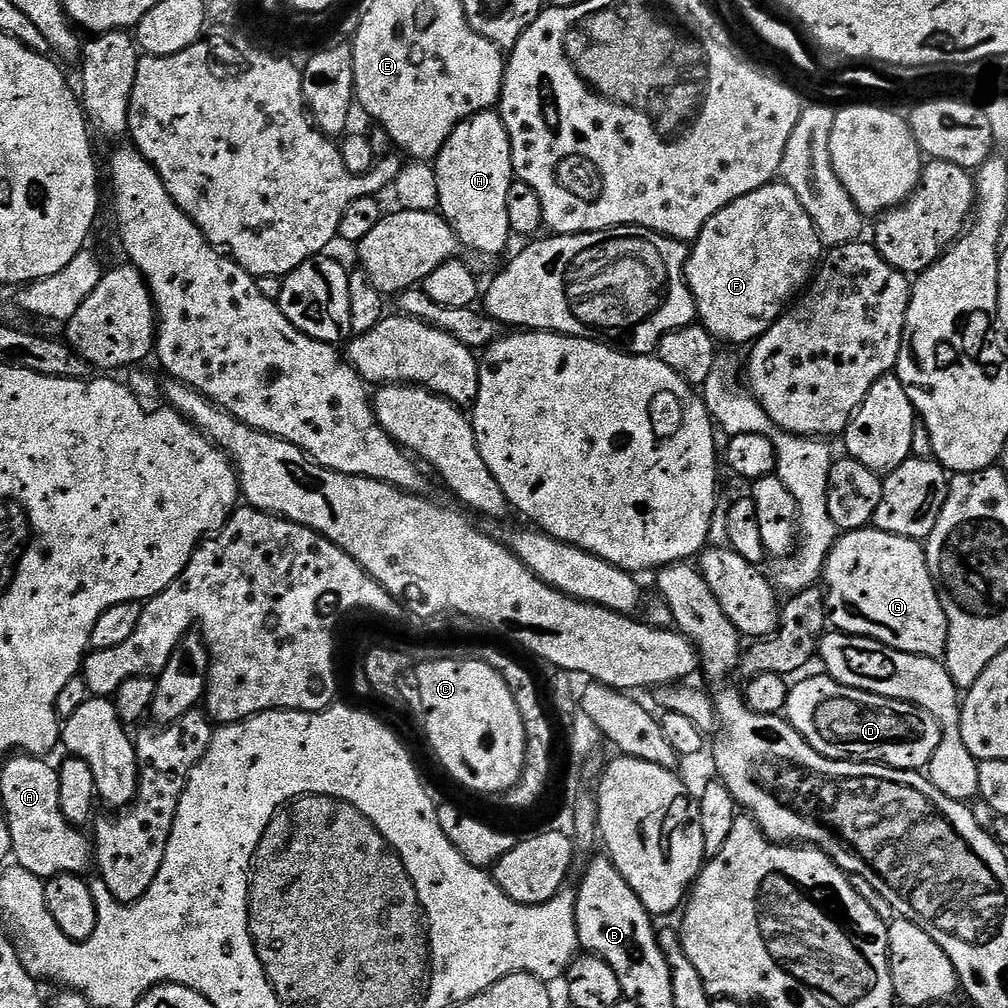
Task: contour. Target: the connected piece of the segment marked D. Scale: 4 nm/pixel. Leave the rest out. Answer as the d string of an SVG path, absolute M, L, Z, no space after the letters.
M827 674L800 680L788 689L786 719L802 738L818 754L831 760L855 760L865 764L885 764L888 768L901 768L907 772L927 769L934 750L940 745L941 728L936 719L917 704L907 704L905 700L893 698L880 692L867 692L850 686L842 686Z

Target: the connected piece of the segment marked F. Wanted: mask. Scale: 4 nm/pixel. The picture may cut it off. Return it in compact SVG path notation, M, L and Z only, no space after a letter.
M773 182L730 202L730 206L718 210L714 218L704 223L698 238L691 241L684 276L696 299L696 314L704 329L717 342L748 346L774 326L793 297L813 279L821 259L818 230L797 194L786 183Z

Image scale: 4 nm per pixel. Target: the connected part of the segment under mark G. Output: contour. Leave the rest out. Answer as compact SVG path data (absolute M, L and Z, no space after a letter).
M875 526L860 528L857 532L845 532L836 541L836 545L830 550L828 561L824 564L824 575L822 577L823 587L826 589L827 615L830 617L830 624L837 632L846 632L850 636L868 636L871 640L882 642L899 652L906 654L918 654L919 656L943 657L944 651L948 649L948 615L944 612L944 607L940 601L941 593L938 585L933 580L928 569L928 558L926 548L919 540L902 538L894 534L880 532Z

